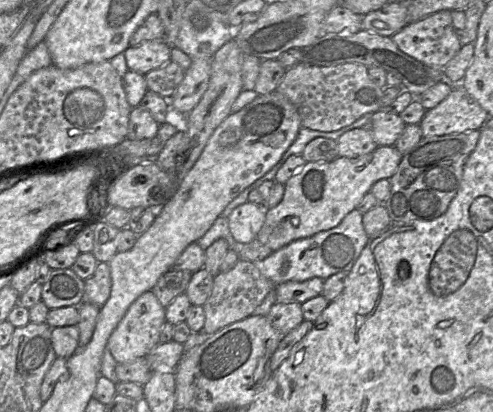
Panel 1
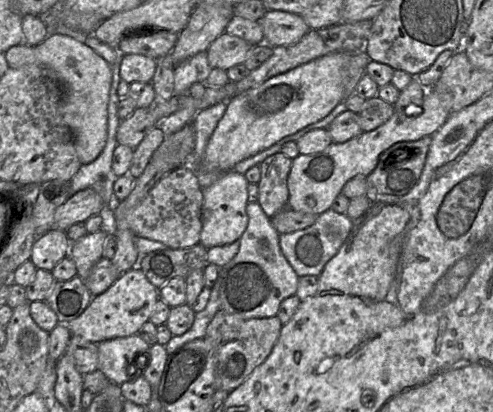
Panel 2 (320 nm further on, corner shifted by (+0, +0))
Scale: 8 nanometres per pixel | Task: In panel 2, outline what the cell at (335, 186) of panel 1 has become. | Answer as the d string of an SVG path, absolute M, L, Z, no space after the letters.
M426 88L426 94L424 96L424 100L423 100L423 104L422 104L422 110L421 113L416 115L416 116L409 116L411 113L410 111L416 110L416 108L418 108L418 106L416 106L415 108L411 109L411 110L407 110L405 111L405 113L398 113L398 112L394 112L394 114L382 125L380 125L379 127L377 127L376 129L372 130L372 131L365 131L362 132L360 135L349 139L346 142L343 143L331 143L328 147L326 147L323 151L321 152L317 152L314 154L309 154L309 155L302 155L299 154L297 157L295 157L292 160L292 166L291 166L291 170L290 173L288 175L288 179L287 179L287 186L288 186L288 191L289 191L289 197L288 197L288 208L294 210L294 211L300 211L300 212L304 212L304 213L311 213L311 214L315 214L315 215L319 215L323 212L325 212L326 210L330 209L335 198L341 193L342 188L344 187L344 185L346 184L346 182L350 179L352 179L353 177L355 177L356 175L362 175L362 176L367 176L369 175L374 168L376 167L377 163L378 163L378 158L379 156L389 147L391 147L392 145L398 143L398 142L403 142L403 141L416 141L419 140L425 136L428 135L433 135L446 121L446 119L448 118L448 116L450 115L450 112L447 110L447 108L445 107L445 102L443 102L438 94L436 92L434 92L434 90L432 88Z

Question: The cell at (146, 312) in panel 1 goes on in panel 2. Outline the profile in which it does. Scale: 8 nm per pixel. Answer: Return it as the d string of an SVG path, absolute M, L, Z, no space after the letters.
M135 266L122 273L105 292L93 296L88 307L66 325L71 335L80 336L92 343L128 337L137 334L142 325L149 321L158 299L159 289Z

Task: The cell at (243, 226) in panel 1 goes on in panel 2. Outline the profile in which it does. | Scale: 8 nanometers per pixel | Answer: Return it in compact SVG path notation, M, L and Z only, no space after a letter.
M227 171L220 179L203 189L200 243L207 249L228 245L241 238L248 224L248 183L245 174Z

